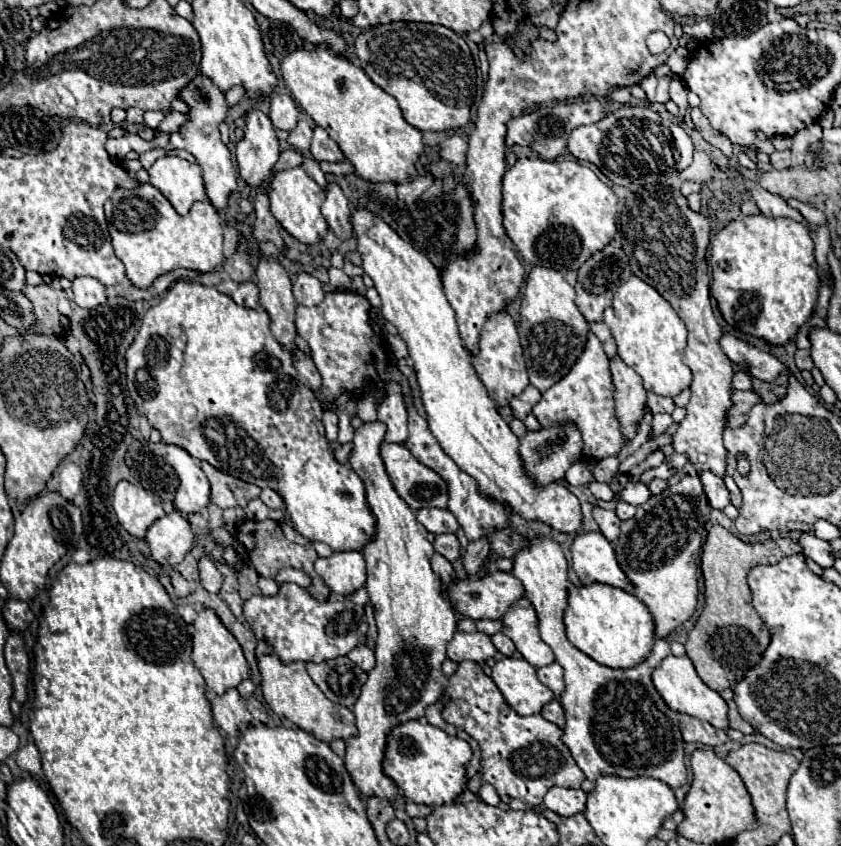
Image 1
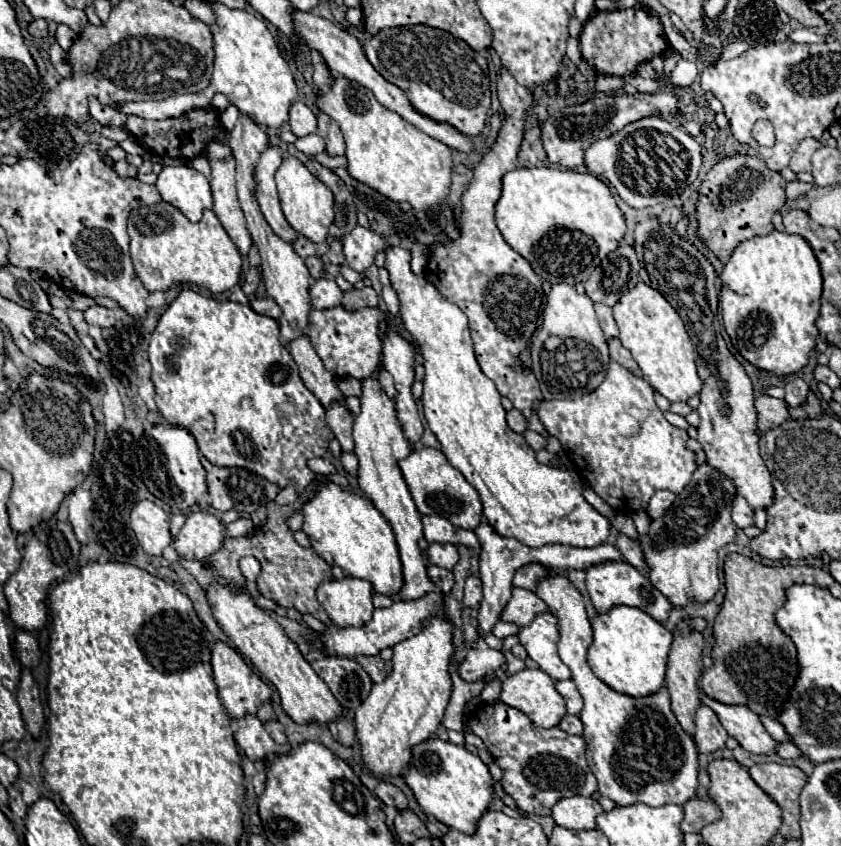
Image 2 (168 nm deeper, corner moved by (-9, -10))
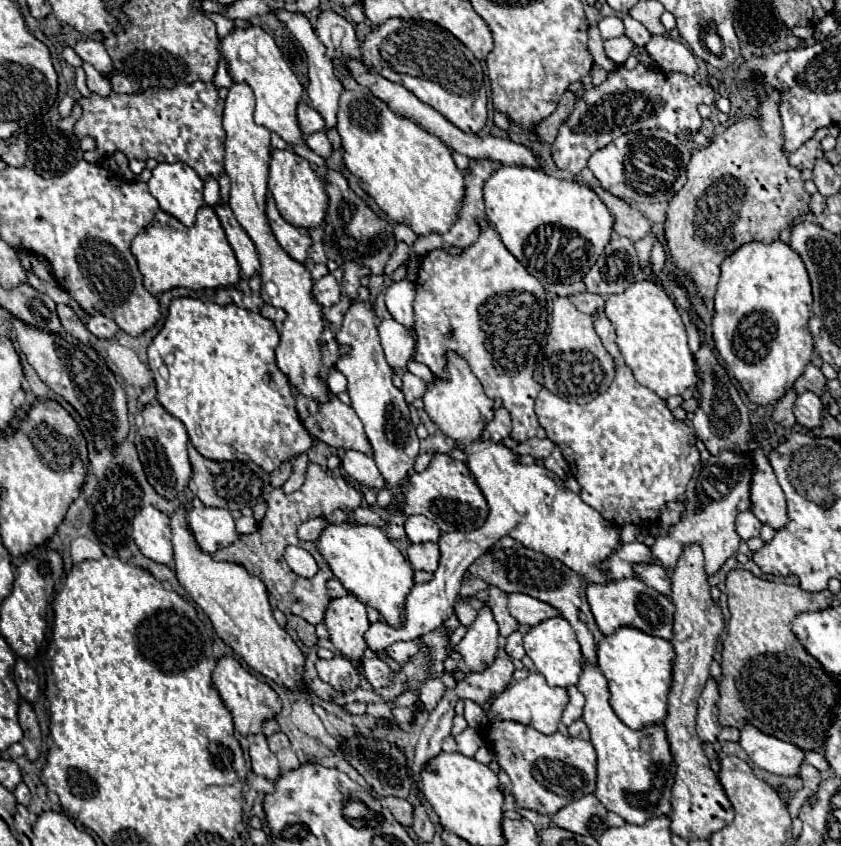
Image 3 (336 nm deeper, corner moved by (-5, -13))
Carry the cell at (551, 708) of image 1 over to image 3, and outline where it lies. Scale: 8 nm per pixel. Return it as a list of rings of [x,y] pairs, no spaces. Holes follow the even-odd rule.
[[[582,720],[572,722],[572,724],[566,728],[566,732],[568,732],[568,736],[582,738],[582,740],[588,740],[588,736],[590,736],[590,732],[588,732],[588,728],[586,728],[586,724],[584,724]]]

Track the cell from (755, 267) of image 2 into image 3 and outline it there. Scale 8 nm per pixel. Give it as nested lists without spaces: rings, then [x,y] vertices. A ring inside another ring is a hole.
[[[782,240],[770,244],[748,242],[742,244],[722,262],[722,274],[718,290],[714,296],[714,316],[712,316],[712,336],[720,356],[728,362],[736,380],[746,390],[748,398],[760,406],[774,404],[784,396],[794,380],[804,372],[810,362],[814,342],[808,330],[808,320],[812,316],[812,288],[804,262],[798,252],[792,250]]]

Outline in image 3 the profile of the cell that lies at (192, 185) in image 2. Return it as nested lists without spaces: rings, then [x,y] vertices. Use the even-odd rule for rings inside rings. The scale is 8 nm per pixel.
[[[158,164],[148,180],[150,194],[158,200],[160,208],[184,226],[192,226],[196,210],[206,206],[202,198],[202,178],[186,164]]]

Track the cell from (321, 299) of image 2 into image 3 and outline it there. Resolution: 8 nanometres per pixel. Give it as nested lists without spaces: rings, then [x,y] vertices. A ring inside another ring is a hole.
[[[326,274],[324,278],[320,278],[320,280],[314,282],[312,294],[314,294],[314,300],[316,300],[322,308],[330,308],[330,306],[334,306],[334,304],[340,300],[340,286],[338,286],[338,282],[334,280],[332,274]]]

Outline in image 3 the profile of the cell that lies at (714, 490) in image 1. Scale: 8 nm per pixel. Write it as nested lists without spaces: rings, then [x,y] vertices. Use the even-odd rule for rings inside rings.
[[[750,510],[740,512],[740,514],[736,516],[736,532],[738,532],[738,536],[740,536],[742,540],[748,540],[748,538],[758,536],[760,526],[762,526],[760,520],[758,520]]]

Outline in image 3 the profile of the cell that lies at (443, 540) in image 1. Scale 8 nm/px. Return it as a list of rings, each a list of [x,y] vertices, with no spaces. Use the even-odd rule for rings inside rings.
[[[424,542],[424,544],[410,544],[408,548],[408,560],[414,570],[424,570],[424,572],[436,572],[438,562],[440,562],[440,548],[434,542]]]

